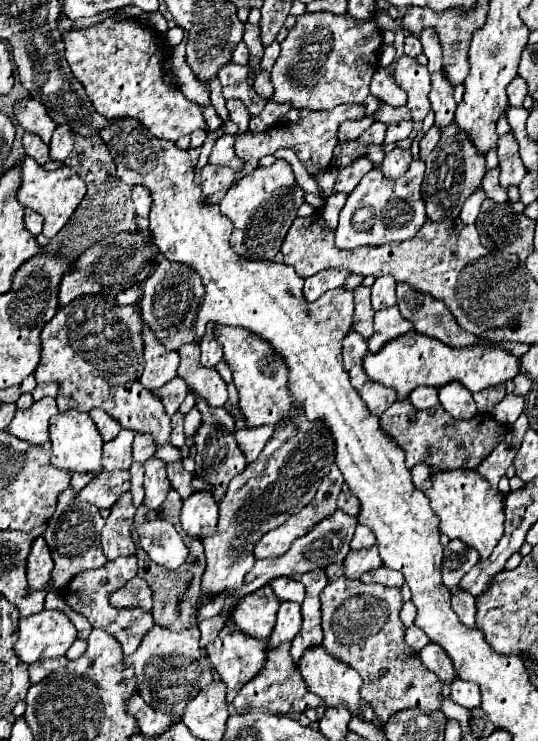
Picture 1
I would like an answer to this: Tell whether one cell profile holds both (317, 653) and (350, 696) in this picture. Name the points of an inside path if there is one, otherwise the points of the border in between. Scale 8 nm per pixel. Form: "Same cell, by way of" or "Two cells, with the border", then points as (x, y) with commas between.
Same cell, by way of (338, 674), (342, 680)

